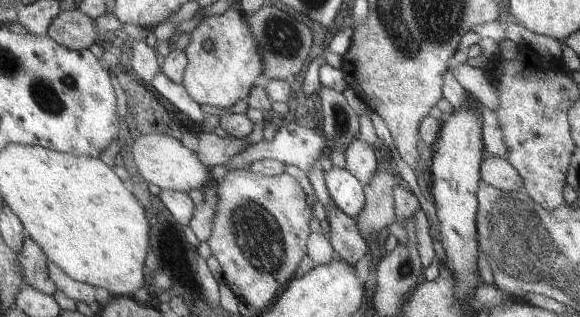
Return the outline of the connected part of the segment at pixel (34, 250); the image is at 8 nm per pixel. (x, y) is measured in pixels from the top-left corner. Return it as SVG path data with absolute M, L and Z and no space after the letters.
M31 236L25 242L25 248L19 254L19 258L21 258L21 266L23 266L27 286L35 286L37 290L43 290L45 294L55 296L59 286L53 280L53 276L49 274L49 264L51 264L49 256L45 254L45 250Z

